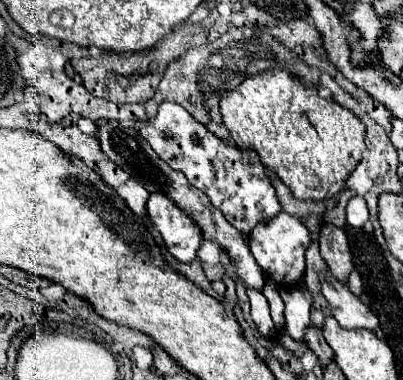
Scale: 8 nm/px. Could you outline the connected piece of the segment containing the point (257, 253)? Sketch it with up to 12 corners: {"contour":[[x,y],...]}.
{"contour":[[280,211],[248,233],[256,263],[278,285],[304,277],[310,233]]}

